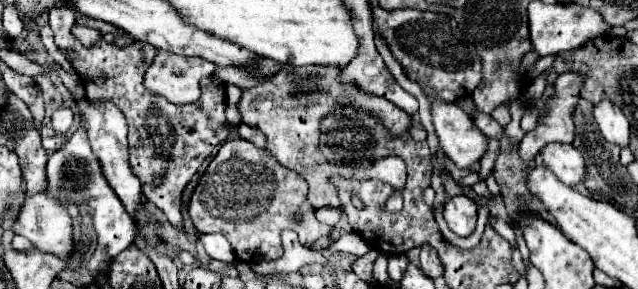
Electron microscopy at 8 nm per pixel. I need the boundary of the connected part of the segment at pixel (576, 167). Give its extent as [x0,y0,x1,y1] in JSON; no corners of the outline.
[542,142,584,186]

